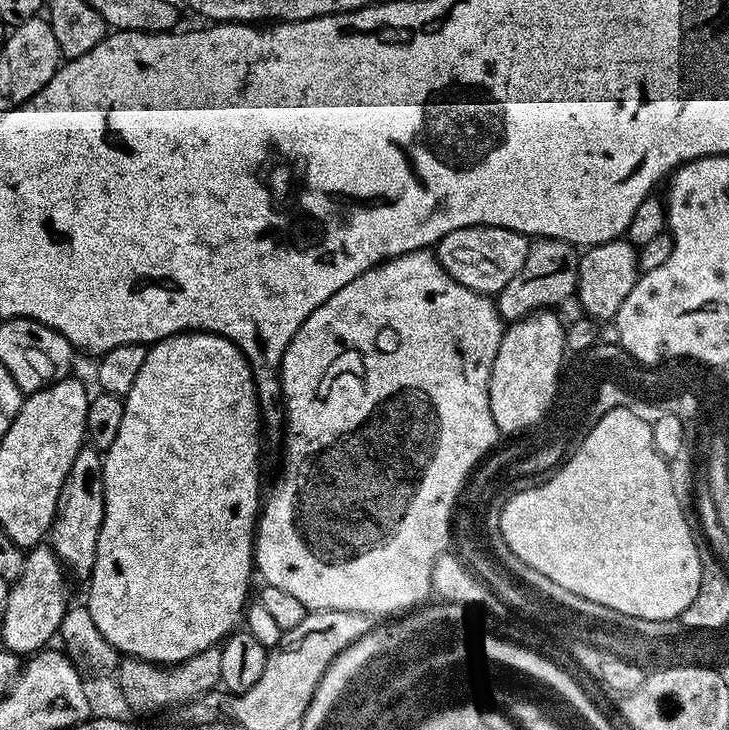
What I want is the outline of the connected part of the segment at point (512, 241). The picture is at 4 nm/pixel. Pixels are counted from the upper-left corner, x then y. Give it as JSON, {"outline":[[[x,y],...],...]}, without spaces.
{"outline":[[[479,224],[446,234],[446,238],[435,245],[434,251],[438,262],[446,270],[446,274],[454,278],[454,282],[475,292],[495,294],[504,289],[506,282],[510,282],[510,278],[514,278],[518,270],[522,270],[529,243],[529,237],[522,232]]]}

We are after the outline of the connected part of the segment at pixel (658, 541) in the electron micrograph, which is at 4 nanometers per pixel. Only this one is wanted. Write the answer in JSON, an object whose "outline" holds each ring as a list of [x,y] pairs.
{"outline":[[[631,407],[616,408],[606,413],[597,424],[585,434],[584,440],[575,445],[576,453],[569,455],[549,475],[545,484],[536,484],[533,488],[524,488],[513,491],[504,500],[504,509],[500,512],[500,533],[505,539],[506,546],[510,548],[526,564],[534,570],[546,575],[551,581],[556,582],[563,589],[581,595],[590,602],[601,603],[622,614],[633,615],[634,618],[650,620],[675,620],[694,602],[698,594],[698,582],[702,582],[702,562],[699,560],[699,548],[691,537],[693,525],[688,522],[686,509],[681,506],[674,496],[673,486],[670,484],[669,461],[655,448],[652,441],[652,424],[636,413]]]}

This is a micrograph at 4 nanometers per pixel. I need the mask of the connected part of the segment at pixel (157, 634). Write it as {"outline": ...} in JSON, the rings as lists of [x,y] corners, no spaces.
{"outline":[[[181,332],[178,336],[168,336],[165,340],[158,340],[148,348],[146,362],[142,362],[142,370],[134,386],[130,386],[127,396],[123,397],[124,413],[122,414],[122,426],[118,430],[118,438],[114,438],[114,446],[110,446],[104,453],[104,517],[102,518],[102,530],[98,534],[98,546],[96,547],[96,561],[90,577],[88,588],[88,601],[86,607],[90,618],[94,618],[94,626],[110,642],[117,653],[125,657],[136,657],[148,660],[154,664],[171,665],[182,663],[206,650],[207,647],[219,645],[241,623],[242,613],[245,611],[248,597],[248,583],[254,577],[254,545],[256,542],[256,530],[258,517],[262,511],[262,492],[260,496],[260,440],[262,444],[262,425],[260,422],[260,404],[256,400],[256,384],[252,380],[252,367],[248,364],[248,357],[240,351],[237,344],[232,344],[225,336],[216,336],[213,332]]]}

